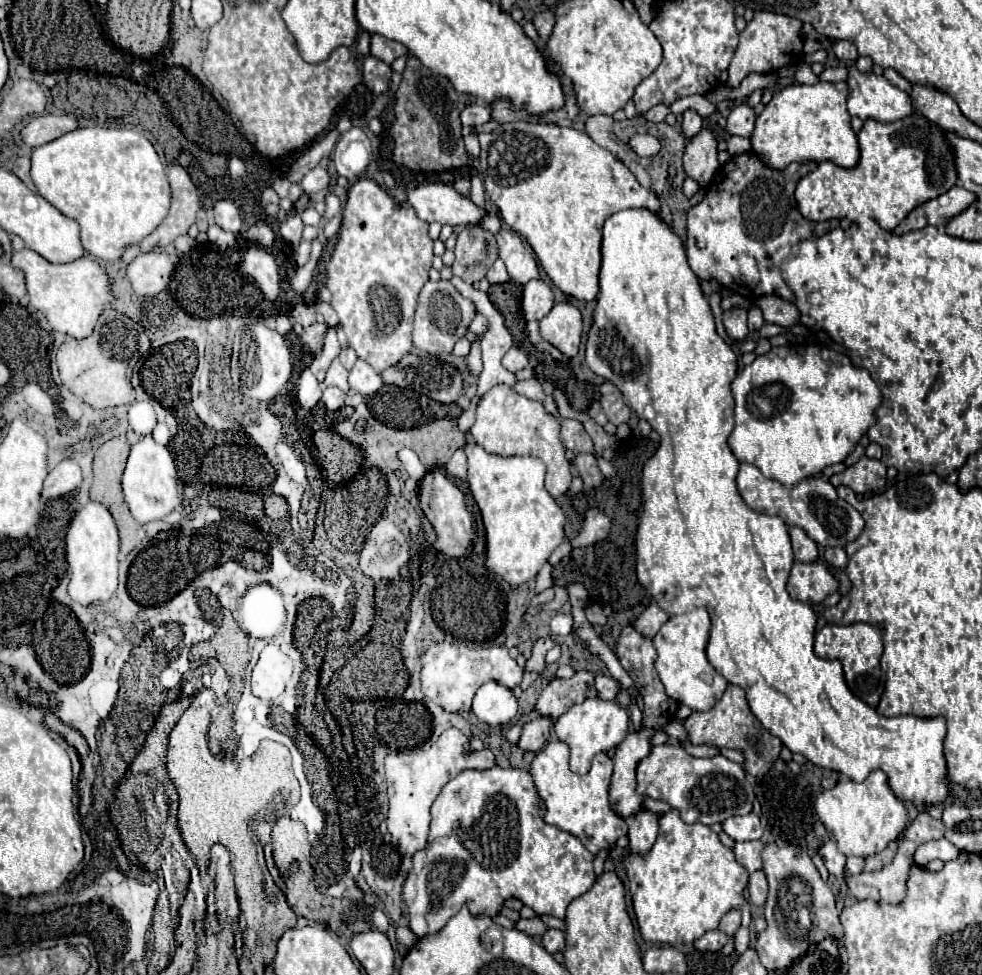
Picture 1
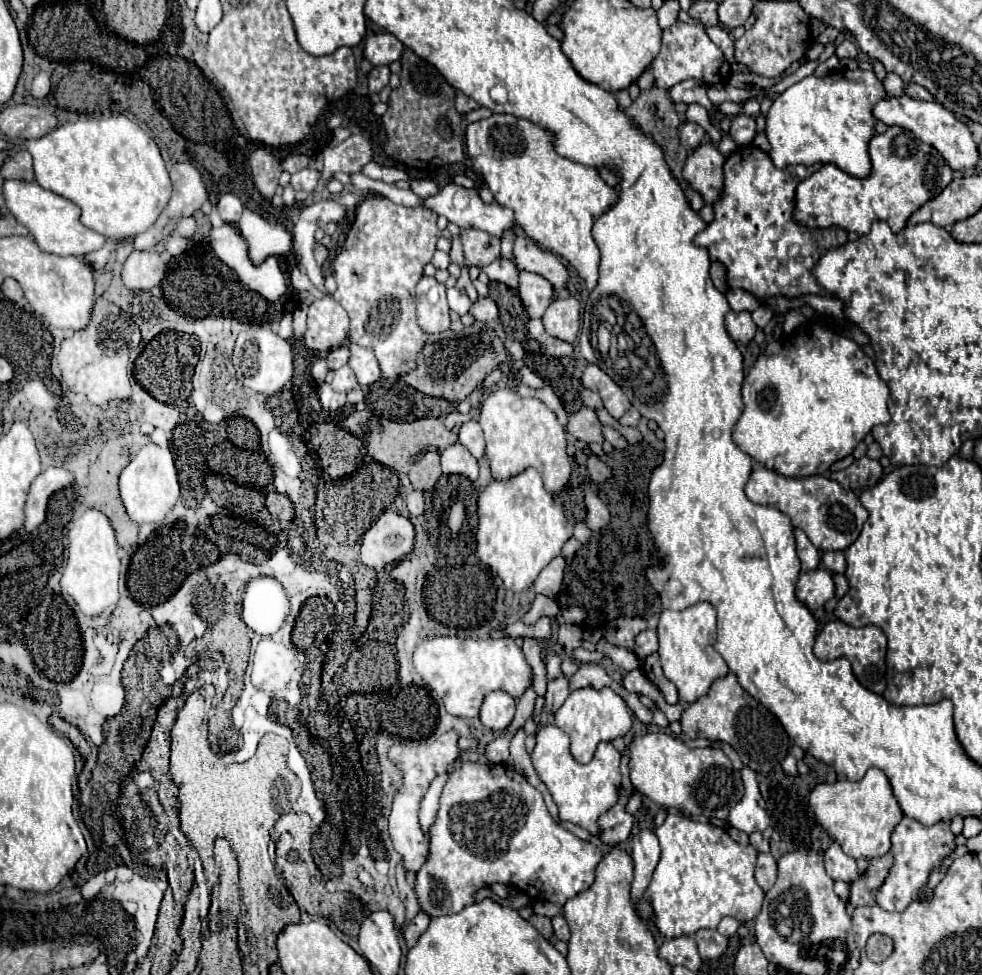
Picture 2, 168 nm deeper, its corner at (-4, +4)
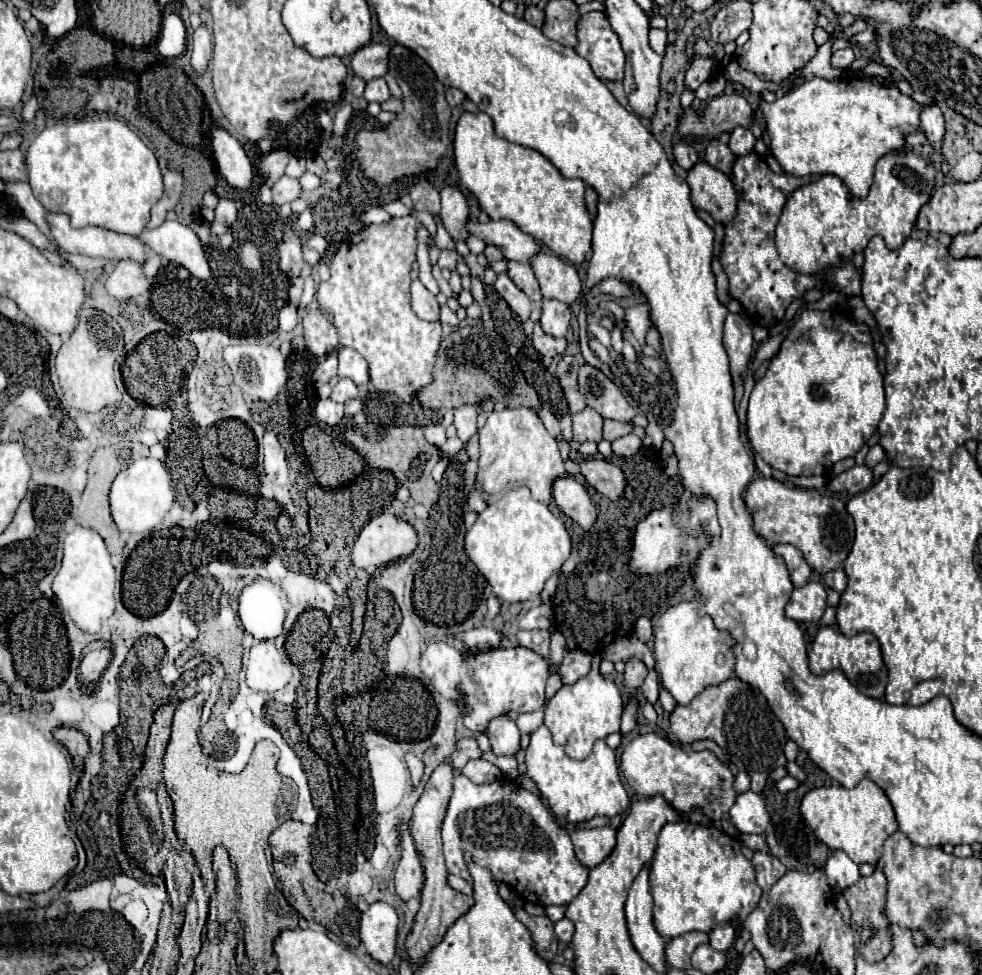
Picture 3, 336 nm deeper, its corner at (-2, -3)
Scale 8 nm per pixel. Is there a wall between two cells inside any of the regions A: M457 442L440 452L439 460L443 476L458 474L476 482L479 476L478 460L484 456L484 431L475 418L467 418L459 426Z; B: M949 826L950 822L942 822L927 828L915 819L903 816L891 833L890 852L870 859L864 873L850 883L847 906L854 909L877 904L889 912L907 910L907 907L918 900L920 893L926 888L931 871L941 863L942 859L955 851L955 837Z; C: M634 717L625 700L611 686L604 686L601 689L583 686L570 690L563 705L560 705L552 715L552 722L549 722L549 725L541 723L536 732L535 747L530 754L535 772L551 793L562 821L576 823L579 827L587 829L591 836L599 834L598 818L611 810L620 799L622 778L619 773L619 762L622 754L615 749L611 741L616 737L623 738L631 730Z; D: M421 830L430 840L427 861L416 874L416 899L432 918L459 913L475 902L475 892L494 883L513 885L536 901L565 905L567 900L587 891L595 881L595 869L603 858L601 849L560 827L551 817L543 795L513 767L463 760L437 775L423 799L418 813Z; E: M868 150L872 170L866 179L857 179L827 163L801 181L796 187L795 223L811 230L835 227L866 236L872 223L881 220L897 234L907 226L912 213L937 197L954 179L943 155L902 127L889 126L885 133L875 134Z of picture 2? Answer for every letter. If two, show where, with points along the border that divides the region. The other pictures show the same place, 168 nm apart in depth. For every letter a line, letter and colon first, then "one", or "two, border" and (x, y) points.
A: two, border (458, 439), (468, 450), (477, 460)
B: two, border (890, 851), (892, 864), (881, 886), (875, 893), (876, 903)
C: two, border (551, 722), (567, 736), (570, 754), (581, 763), (590, 760), (603, 740), (610, 741)
D: two, border (450, 770), (446, 783), (442, 787), (437, 803), (436, 815), (429, 830), (430, 839)
E: one

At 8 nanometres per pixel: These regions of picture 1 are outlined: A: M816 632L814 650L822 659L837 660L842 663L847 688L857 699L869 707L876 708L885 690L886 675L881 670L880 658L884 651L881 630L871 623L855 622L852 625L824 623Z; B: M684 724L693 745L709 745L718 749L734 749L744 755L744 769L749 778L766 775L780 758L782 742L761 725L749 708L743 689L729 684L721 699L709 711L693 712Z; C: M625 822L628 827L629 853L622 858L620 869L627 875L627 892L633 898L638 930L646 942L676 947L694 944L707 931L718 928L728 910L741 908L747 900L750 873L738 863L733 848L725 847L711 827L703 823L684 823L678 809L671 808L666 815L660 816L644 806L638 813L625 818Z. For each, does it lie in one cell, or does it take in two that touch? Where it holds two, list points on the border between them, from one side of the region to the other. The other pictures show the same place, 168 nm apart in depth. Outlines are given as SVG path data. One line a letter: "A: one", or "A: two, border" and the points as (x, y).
A: one
B: one
C: two, border (660, 816), (658, 832), (651, 846), (645, 852), (629, 852)

